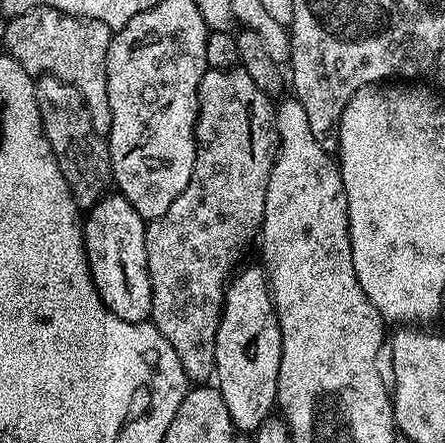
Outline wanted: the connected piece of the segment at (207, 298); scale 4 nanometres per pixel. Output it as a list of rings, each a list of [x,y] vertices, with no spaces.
[[[209,68],[203,74],[197,91],[197,157],[195,158],[195,170],[191,170],[191,182],[187,182],[187,190],[171,202],[167,214],[163,214],[157,220],[150,220],[145,225],[145,249],[147,250],[147,270],[151,278],[151,310],[153,315],[151,323],[161,331],[163,338],[171,342],[175,354],[179,354],[179,362],[183,362],[183,370],[191,382],[209,382],[215,376],[215,334],[219,330],[221,311],[225,305],[225,290],[227,281],[234,275],[235,269],[242,263],[241,251],[249,243],[258,239],[261,231],[261,223],[265,217],[267,206],[267,186],[271,178],[273,163],[277,157],[277,114],[274,101],[251,79],[245,69],[235,68]]]

